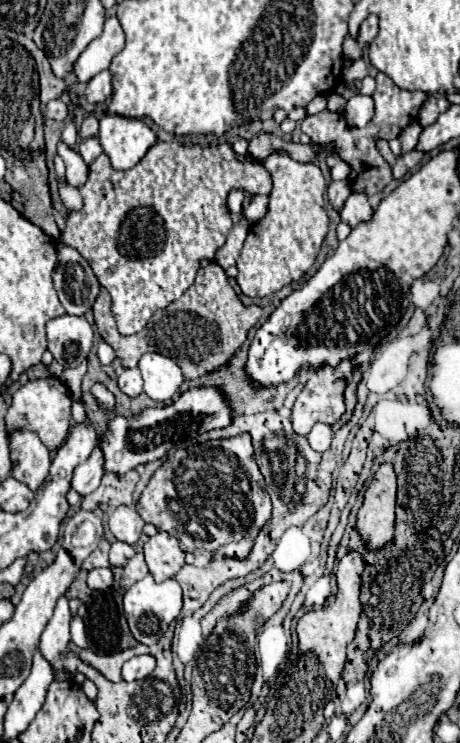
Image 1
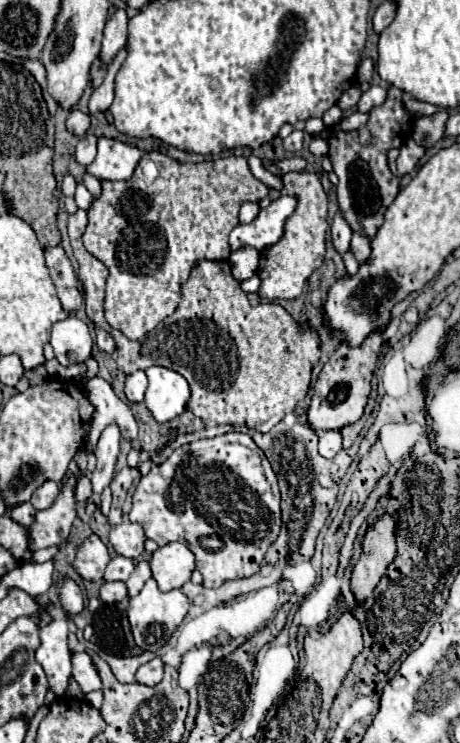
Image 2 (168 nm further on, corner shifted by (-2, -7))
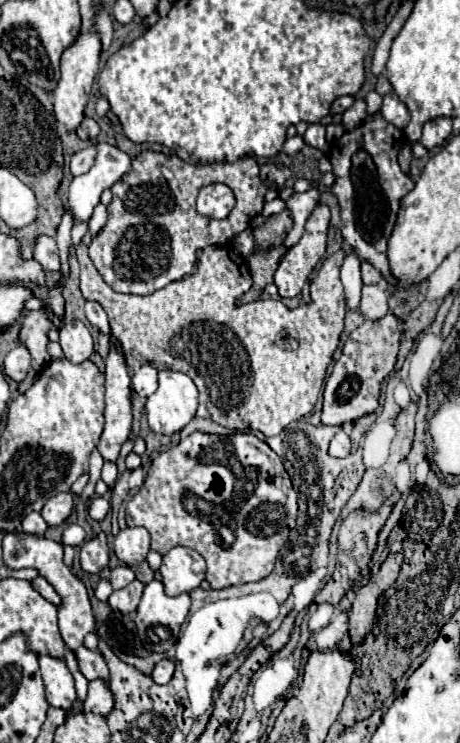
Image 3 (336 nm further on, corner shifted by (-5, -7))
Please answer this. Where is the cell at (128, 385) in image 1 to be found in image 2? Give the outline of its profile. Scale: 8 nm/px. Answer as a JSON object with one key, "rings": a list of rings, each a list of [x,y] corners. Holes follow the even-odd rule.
{"rings":[[[136,371],[132,375],[126,377],[126,397],[130,401],[144,401],[144,391],[148,387],[148,379],[146,379],[146,373],[144,371]]]}

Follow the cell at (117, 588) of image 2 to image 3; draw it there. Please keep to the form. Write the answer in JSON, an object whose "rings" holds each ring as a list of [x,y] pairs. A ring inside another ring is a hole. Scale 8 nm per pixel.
{"rings":[[[135,579],[135,581],[129,583],[127,587],[113,591],[111,597],[109,597],[109,605],[111,605],[113,609],[117,609],[117,611],[131,613],[131,611],[137,609],[139,599],[141,599],[141,593],[143,593],[143,583]]]}

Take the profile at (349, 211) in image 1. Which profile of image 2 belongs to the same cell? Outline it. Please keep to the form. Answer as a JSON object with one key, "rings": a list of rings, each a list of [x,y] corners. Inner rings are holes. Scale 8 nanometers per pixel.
{"rings":[[[354,233],[352,235],[352,253],[354,253],[358,263],[366,263],[366,259],[370,257],[370,241],[368,241],[368,237],[364,237],[360,233]]]}

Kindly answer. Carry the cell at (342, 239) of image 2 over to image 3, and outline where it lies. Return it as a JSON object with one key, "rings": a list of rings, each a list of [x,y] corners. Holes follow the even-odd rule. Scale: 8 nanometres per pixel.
{"rings":[[[345,245],[345,259],[341,265],[341,281],[345,287],[347,305],[351,309],[357,309],[363,281],[361,281],[361,273],[359,273],[359,257],[353,251],[353,247],[349,247],[349,245]]]}

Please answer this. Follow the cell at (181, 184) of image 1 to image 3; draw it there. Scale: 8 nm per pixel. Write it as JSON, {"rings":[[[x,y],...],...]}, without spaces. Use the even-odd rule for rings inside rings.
{"rings":[[[145,151],[135,159],[135,179],[121,179],[113,187],[113,201],[107,205],[109,219],[93,237],[89,257],[105,283],[117,293],[151,295],[175,279],[189,275],[197,263],[197,251],[209,245],[227,245],[233,235],[249,227],[251,219],[265,205],[267,187],[259,177],[259,165],[253,157],[243,157],[233,163],[193,165],[175,155]],[[211,183],[227,185],[237,203],[225,219],[211,219],[197,213],[195,201],[201,187]],[[135,187],[145,187],[139,195]],[[155,189],[159,189],[155,193]],[[125,237],[125,241],[123,241]],[[141,237],[151,237],[151,255],[141,247]]]}

